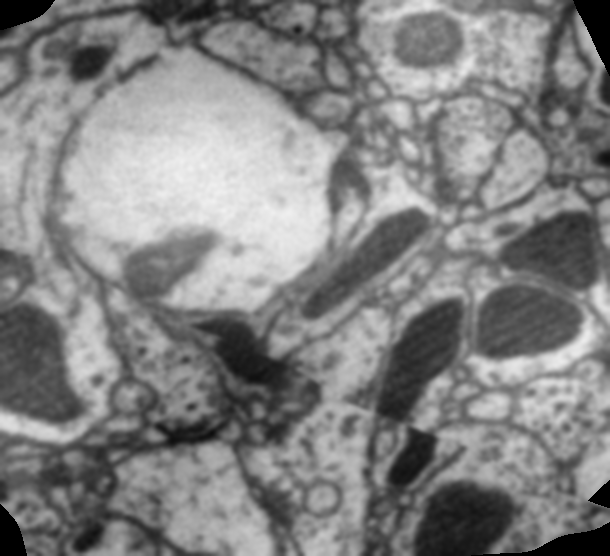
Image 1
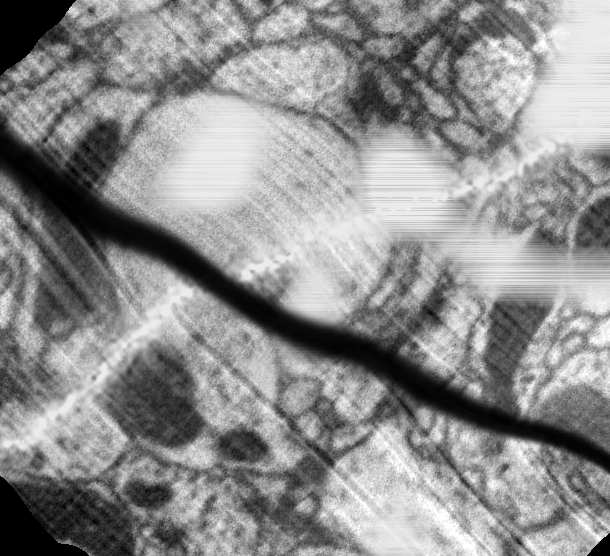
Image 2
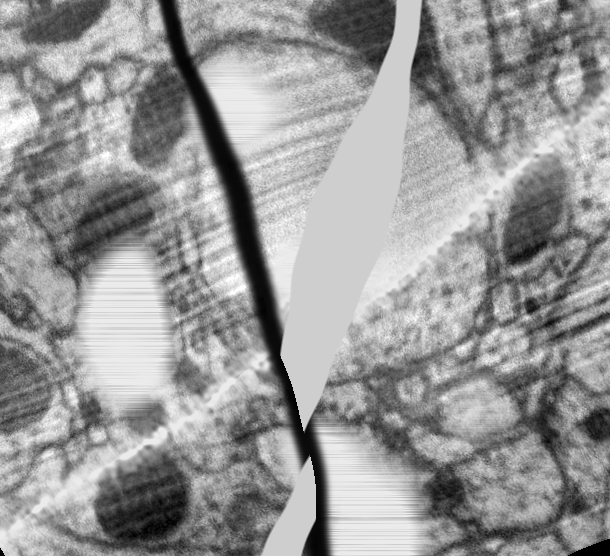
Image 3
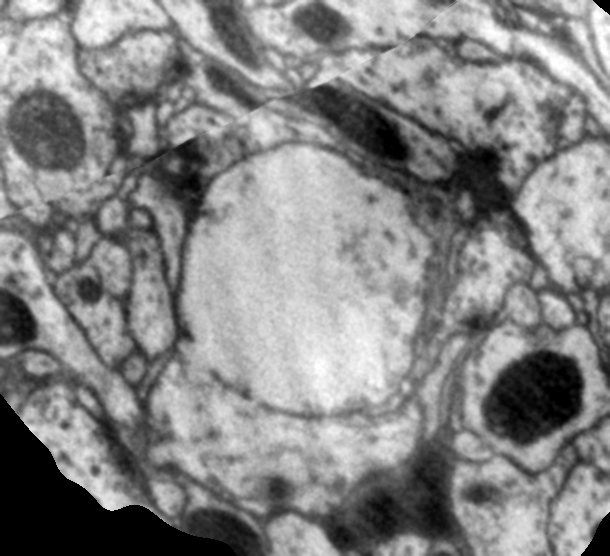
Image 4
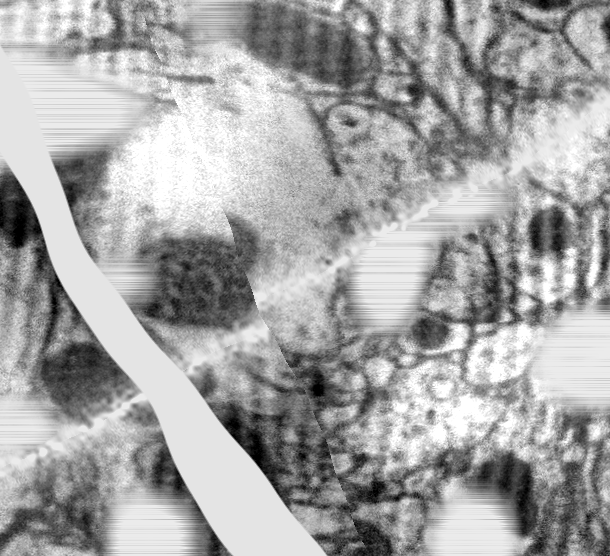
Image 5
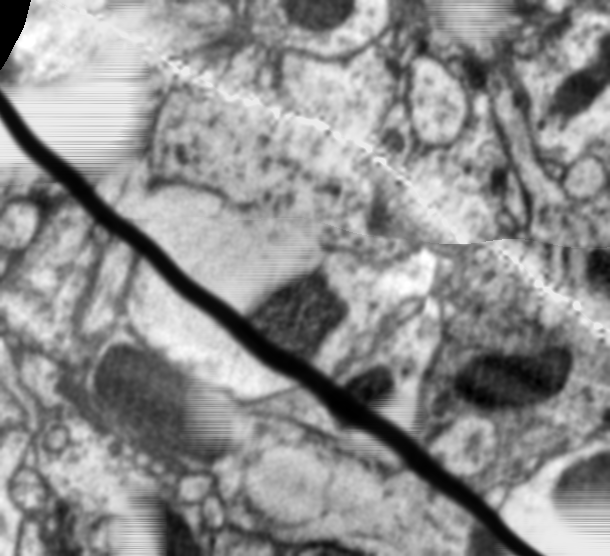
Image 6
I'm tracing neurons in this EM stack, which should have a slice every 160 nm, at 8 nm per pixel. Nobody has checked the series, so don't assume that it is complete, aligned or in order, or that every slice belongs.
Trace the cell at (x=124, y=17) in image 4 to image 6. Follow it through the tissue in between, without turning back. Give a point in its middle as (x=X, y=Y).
(x=442, y=111)

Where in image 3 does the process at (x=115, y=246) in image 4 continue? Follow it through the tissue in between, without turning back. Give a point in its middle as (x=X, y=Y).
(x=502, y=301)

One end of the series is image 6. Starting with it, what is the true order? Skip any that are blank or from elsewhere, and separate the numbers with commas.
6, 5, 3, 2, 1, 4

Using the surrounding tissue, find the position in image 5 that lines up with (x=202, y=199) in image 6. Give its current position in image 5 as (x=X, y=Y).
(x=322, y=167)

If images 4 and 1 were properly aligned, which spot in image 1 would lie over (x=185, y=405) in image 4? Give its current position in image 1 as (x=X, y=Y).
(x=128, y=31)

